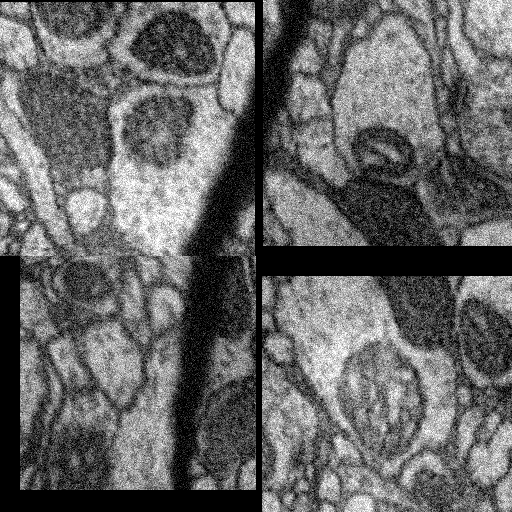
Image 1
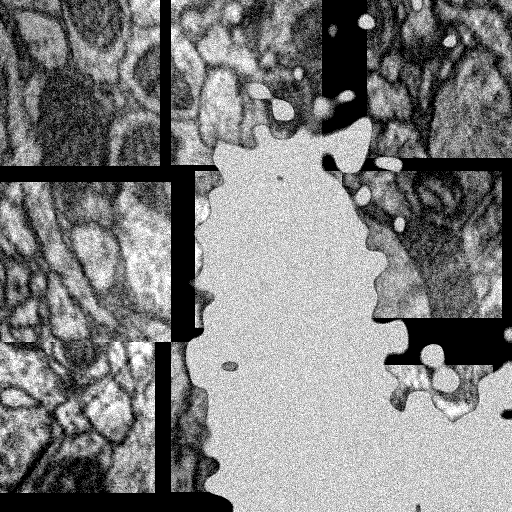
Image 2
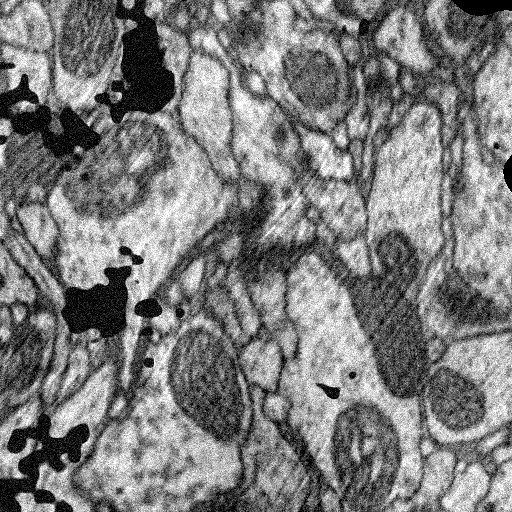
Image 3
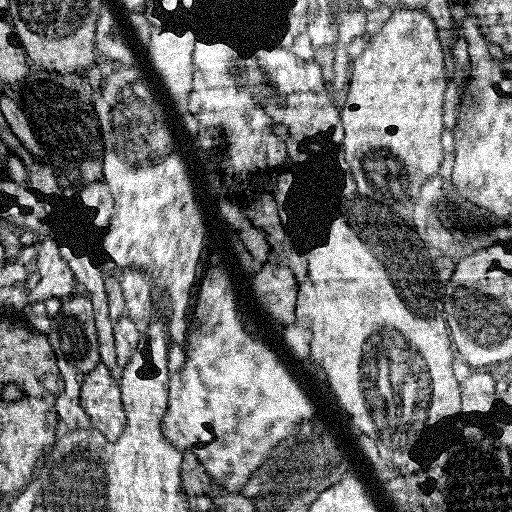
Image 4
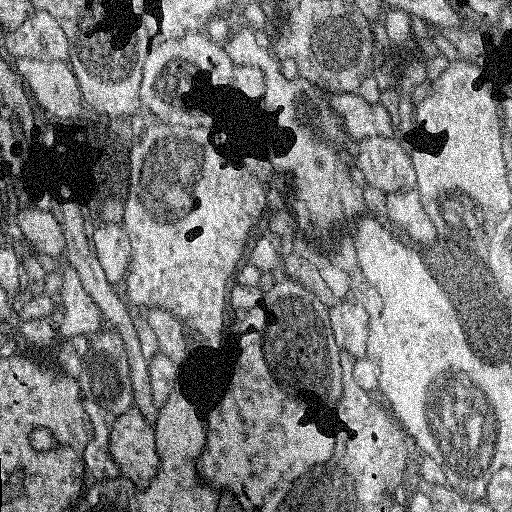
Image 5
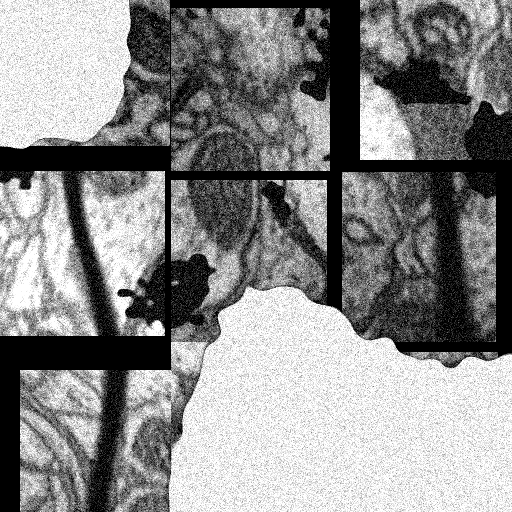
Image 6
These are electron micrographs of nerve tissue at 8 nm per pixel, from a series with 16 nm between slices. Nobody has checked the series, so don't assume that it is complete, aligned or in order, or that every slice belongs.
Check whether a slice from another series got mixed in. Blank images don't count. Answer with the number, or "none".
none

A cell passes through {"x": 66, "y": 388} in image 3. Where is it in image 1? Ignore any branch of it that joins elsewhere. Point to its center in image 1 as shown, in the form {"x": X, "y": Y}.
{"x": 168, "y": 304}

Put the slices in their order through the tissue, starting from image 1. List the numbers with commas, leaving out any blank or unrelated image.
1, 2, 6, 5, 4, 3

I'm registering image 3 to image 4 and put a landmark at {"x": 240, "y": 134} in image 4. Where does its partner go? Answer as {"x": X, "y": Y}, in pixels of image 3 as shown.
{"x": 277, "y": 207}

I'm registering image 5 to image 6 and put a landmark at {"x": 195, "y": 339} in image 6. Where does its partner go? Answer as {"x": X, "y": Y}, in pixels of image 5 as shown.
{"x": 311, "y": 491}

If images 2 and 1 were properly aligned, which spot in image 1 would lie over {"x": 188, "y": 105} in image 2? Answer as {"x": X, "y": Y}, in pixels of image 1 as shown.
{"x": 211, "y": 69}

